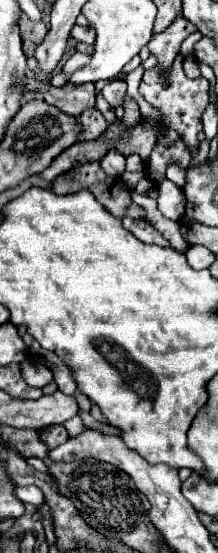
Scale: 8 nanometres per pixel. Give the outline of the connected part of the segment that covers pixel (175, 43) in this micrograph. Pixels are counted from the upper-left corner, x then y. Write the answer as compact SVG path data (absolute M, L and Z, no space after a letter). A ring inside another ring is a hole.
M179 16L167 30L155 34L151 38L151 42L147 44L149 52L157 58L157 68L163 76L169 74L175 56L179 54L179 46L181 42L193 34L197 28L193 28L193 24L189 24L189 20L185 20L183 16Z

